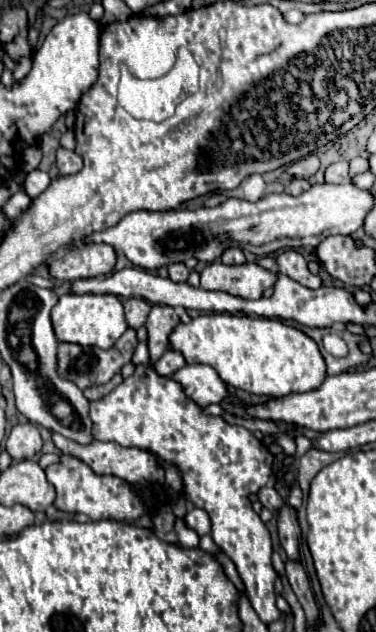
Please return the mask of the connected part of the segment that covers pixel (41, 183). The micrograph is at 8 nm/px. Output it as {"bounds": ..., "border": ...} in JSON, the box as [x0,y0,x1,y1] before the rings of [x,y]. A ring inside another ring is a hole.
{"bounds":[22,171,50,199],"border":[[[30,171],[22,183],[22,189],[34,199],[38,197],[42,191],[46,191],[46,187],[50,185],[50,175],[44,171]]]}

